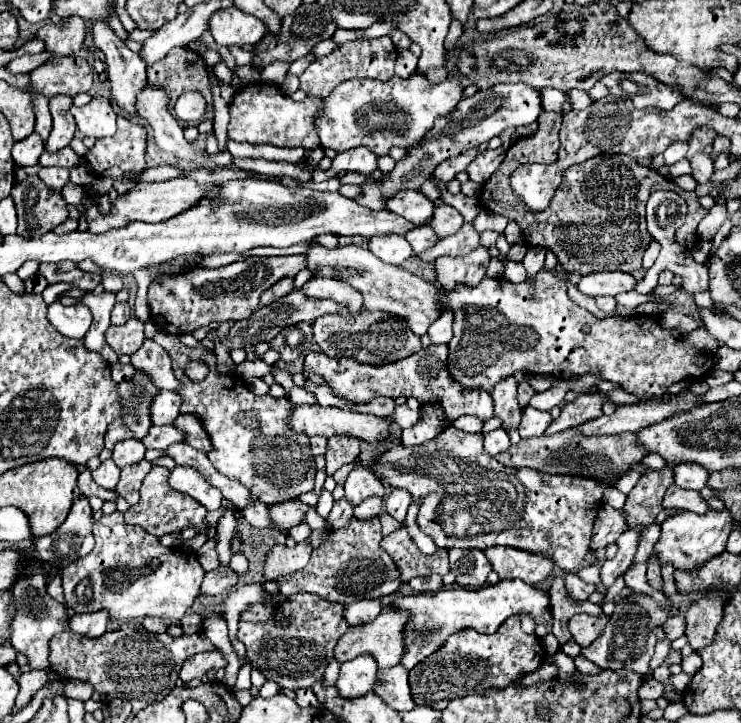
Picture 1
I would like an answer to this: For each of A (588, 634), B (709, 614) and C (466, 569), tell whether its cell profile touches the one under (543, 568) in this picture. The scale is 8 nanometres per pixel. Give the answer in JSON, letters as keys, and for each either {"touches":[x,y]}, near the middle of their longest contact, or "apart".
{"A":"apart","B":"apart","C":{"touches":[488,560]}}

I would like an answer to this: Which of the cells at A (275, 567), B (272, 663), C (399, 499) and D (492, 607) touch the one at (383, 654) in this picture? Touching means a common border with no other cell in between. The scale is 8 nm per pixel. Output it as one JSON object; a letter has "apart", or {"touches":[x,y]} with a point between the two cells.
{"A":"apart","B":{"touches":[338,641]},"C":"apart","D":{"touches":[404,629]}}

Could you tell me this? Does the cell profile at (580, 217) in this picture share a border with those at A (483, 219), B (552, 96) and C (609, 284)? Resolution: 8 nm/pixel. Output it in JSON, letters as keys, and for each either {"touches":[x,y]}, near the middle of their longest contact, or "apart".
{"A":{"touches":[496,213]},"B":{"touches":[553,111]},"C":{"touches":[608,270]}}

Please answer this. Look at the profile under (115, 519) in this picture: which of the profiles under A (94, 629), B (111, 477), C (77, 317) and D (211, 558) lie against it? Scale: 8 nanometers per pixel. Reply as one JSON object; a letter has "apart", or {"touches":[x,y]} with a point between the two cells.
{"A":{"touches":[96,611]},"B":"apart","C":"apart","D":{"touches":[199,562]}}

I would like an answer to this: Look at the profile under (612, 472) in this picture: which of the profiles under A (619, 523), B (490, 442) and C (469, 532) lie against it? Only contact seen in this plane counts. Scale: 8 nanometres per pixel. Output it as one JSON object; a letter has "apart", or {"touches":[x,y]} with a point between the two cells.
{"A":"apart","B":{"touches":[503,451]},"C":{"touches":[550,473]}}

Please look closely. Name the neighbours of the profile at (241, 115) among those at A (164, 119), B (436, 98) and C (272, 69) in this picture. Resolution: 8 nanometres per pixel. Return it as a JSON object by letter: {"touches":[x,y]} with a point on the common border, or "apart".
{"A":"apart","B":{"touches":[314,123]},"C":{"touches":[271,83]}}

